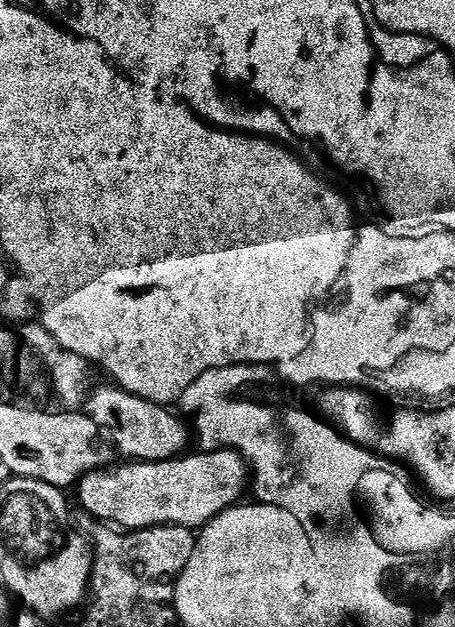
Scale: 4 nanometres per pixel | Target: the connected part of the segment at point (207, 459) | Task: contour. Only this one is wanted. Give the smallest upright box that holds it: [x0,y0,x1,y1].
[78,450,236,530]

